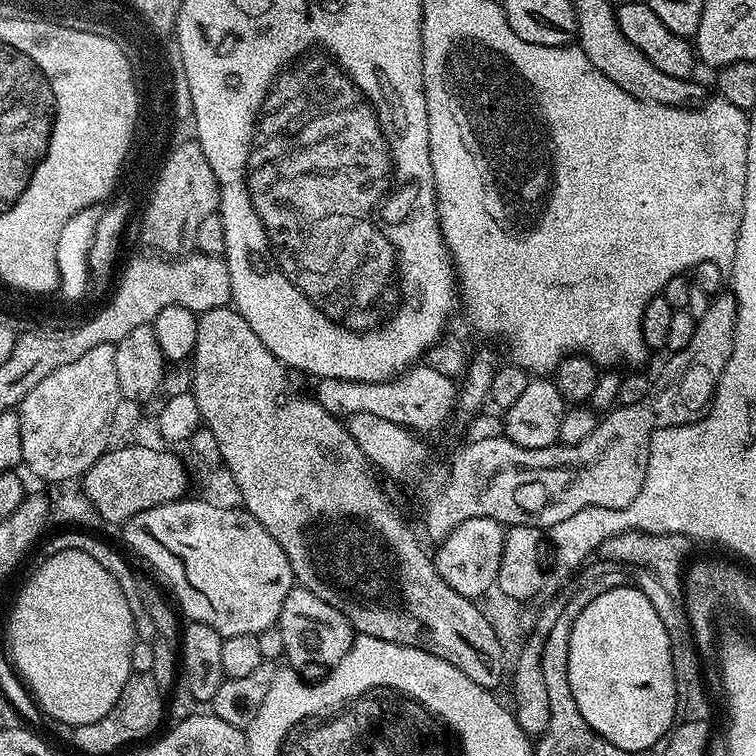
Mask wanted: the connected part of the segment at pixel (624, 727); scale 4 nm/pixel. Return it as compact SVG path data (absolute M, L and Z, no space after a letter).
M623 586L606 590L604 594L594 599L594 602L590 602L590 604L582 610L582 614L578 615L577 620L573 624L569 647L572 649L572 688L574 690L575 699L580 700L580 709L584 711L584 715L588 717L589 721L592 720L596 723L594 727L595 731L597 728L600 728L597 734L602 738L606 738L606 742L610 742L630 754L643 754L647 748L656 748L657 745L671 733L678 720L678 717L676 717L678 705L676 702L674 666L671 662L670 640L667 637L665 627L662 626L661 619L658 618L657 611L654 610L654 606L651 605L650 598L647 597L640 588L635 586Z

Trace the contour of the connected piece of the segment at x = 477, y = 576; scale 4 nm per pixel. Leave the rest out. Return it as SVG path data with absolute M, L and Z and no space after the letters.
M474 518L466 519L453 530L447 539L439 543L437 552L433 553L433 564L437 574L452 590L462 594L468 599L479 599L480 595L489 589L492 590L495 585L498 566L501 565L501 554L504 549L505 527L496 519Z

